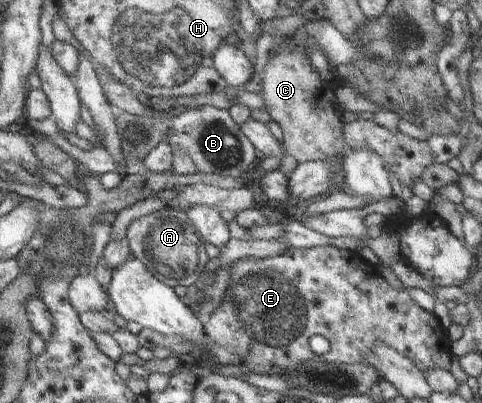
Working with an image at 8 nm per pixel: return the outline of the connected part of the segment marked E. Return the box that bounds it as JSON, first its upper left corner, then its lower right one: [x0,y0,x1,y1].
[202,246,450,376]

